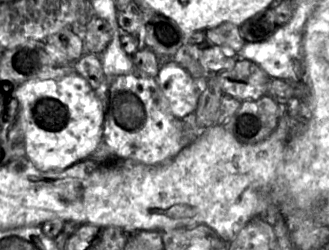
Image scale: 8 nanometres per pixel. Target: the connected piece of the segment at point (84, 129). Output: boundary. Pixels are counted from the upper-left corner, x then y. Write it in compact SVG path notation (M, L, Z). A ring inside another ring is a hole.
M77 72L61 78L29 80L16 89L18 120L25 137L26 157L40 170L64 170L88 159L103 136L102 105Z

